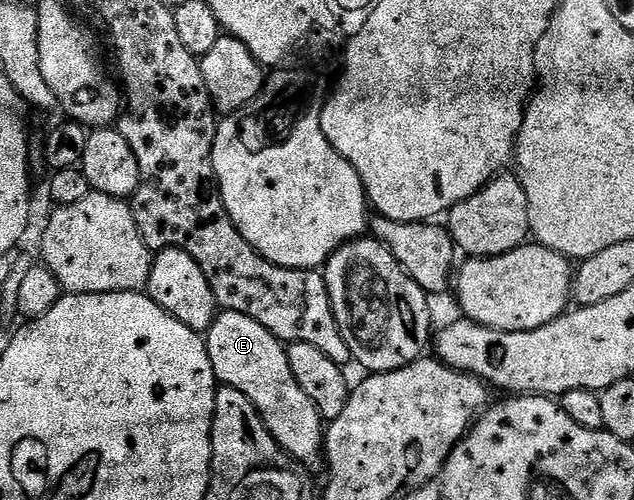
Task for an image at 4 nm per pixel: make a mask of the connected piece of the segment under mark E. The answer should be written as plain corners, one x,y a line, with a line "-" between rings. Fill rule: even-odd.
220,311
205,333
209,358
220,385
241,390
261,414
269,434
283,447
292,461
320,459
323,451
325,421
305,394
289,366
284,341
265,330
261,322
240,312

